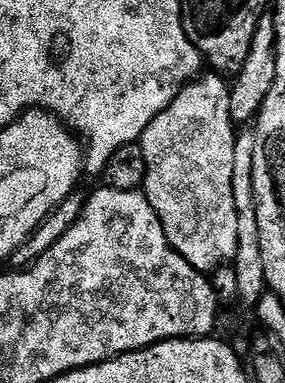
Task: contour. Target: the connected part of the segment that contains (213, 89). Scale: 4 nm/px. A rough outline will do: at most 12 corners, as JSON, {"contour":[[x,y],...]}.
{"contour":[[199,75],[140,145],[168,242],[233,261],[231,85]]}

